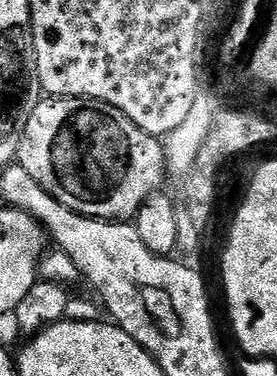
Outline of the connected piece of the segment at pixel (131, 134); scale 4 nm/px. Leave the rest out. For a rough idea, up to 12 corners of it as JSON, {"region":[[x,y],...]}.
{"region":[[41,98],[18,165],[91,219],[131,220],[163,142],[97,99]]}

